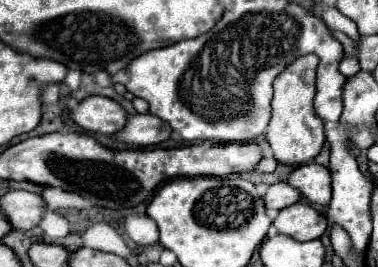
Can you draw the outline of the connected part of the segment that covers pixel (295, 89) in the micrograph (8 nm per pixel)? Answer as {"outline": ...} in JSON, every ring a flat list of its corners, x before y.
{"outline":[[314,54,300,56,274,82,272,120,266,130,266,142,272,146,274,158,280,164,288,164,288,166,308,164,320,154,320,148,326,140,324,122,314,114,314,108,312,108,312,100,316,94,316,86,314,86,316,66,318,66,318,58]]}

